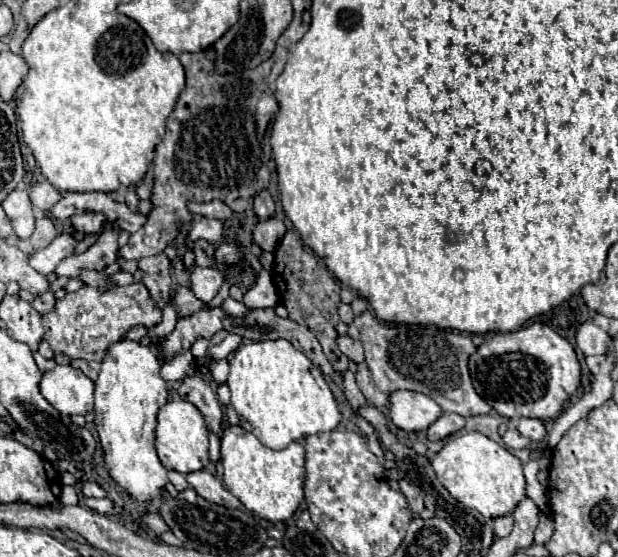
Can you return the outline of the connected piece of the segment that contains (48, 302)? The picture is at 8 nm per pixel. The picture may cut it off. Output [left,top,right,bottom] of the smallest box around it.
[32,290,56,314]

